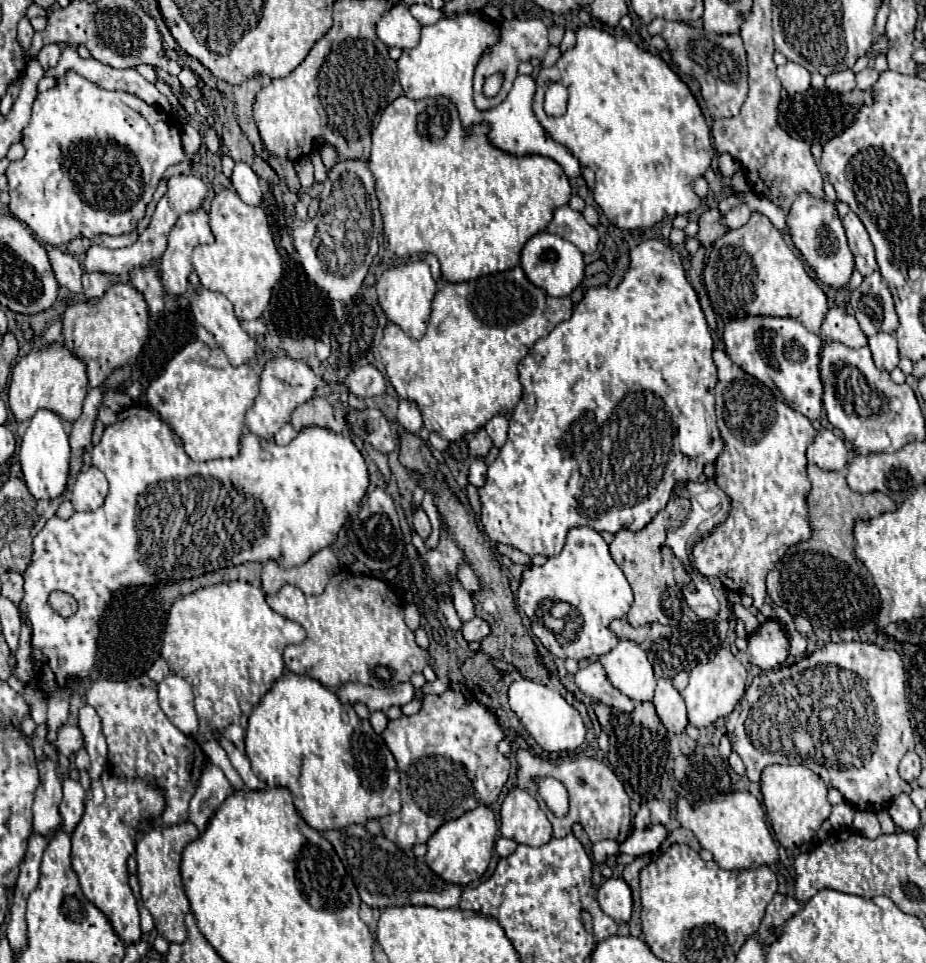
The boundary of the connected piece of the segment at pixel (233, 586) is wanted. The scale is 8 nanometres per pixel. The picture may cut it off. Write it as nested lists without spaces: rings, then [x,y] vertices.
[[[245,580],[211,584],[177,598],[169,610],[161,656],[169,662],[171,672],[187,680],[193,688],[195,710],[199,716],[199,732],[195,740],[203,744],[215,740],[213,734],[223,732],[231,724],[245,726],[253,702],[261,698],[261,690],[265,690],[269,682],[275,682],[285,670],[283,648],[289,644],[297,644],[303,638],[305,638],[303,626],[273,612],[265,602],[263,590],[251,586]]]

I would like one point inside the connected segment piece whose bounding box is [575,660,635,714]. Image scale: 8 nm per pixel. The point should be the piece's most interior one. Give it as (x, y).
(593, 681)

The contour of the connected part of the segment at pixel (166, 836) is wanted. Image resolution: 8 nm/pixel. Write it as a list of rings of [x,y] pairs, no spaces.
[[[183,822],[175,826],[163,826],[163,828],[151,828],[143,834],[143,838],[137,840],[137,878],[141,884],[141,900],[151,912],[155,920],[157,932],[167,942],[183,942],[185,940],[185,914],[189,912],[189,900],[183,892],[181,874],[179,874],[179,862],[183,848],[197,840],[199,832],[195,824]]]

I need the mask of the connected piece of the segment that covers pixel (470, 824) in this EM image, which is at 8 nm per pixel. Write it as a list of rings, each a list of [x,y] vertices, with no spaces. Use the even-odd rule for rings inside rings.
[[[479,804],[475,810],[469,810],[463,816],[441,824],[435,830],[435,834],[427,842],[425,860],[429,868],[441,878],[445,878],[447,882],[457,882],[465,886],[473,880],[479,880],[485,874],[495,846],[495,836],[497,836],[495,814],[489,806]]]

